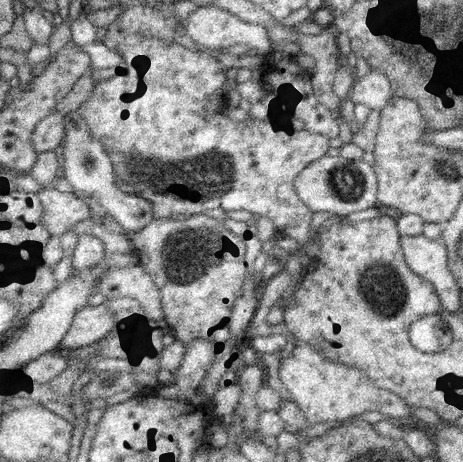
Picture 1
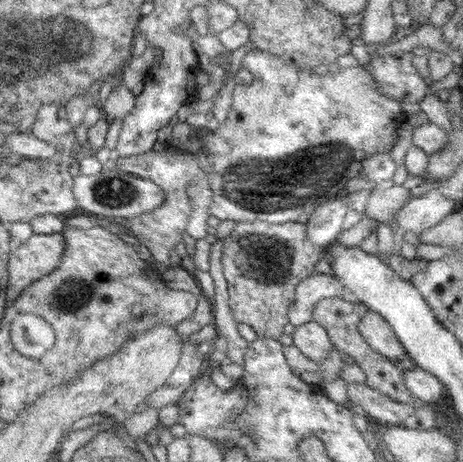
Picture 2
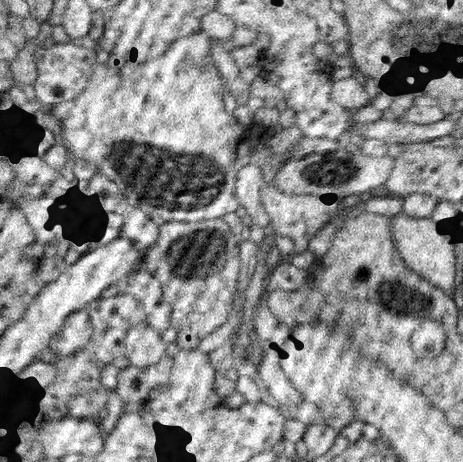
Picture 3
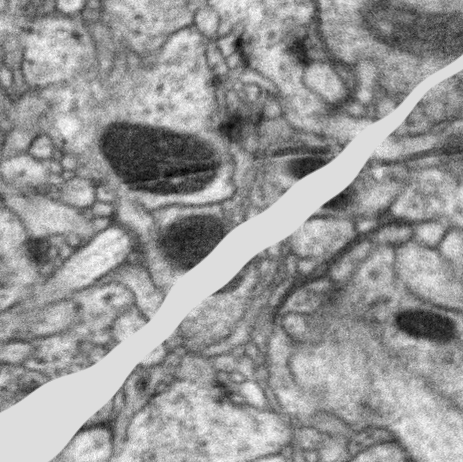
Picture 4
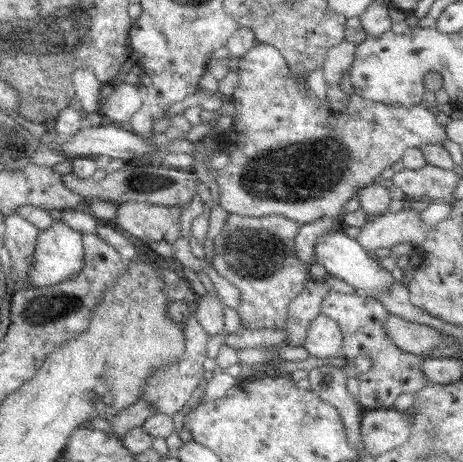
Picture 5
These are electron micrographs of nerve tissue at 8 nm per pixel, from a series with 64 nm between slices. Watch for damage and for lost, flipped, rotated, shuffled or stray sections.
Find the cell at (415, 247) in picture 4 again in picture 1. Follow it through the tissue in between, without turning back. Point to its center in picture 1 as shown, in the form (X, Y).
(427, 258)

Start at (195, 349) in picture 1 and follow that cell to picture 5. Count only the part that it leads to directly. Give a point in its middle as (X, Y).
(273, 440)

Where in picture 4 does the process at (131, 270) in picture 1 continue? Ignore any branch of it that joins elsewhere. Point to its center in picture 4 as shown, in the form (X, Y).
(149, 299)

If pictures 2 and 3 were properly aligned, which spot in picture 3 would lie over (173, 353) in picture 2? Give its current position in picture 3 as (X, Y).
(291, 363)

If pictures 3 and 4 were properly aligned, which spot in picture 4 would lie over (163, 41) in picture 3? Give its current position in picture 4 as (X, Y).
(160, 33)

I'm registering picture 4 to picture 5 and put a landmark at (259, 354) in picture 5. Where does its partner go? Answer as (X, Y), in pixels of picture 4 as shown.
(208, 360)

